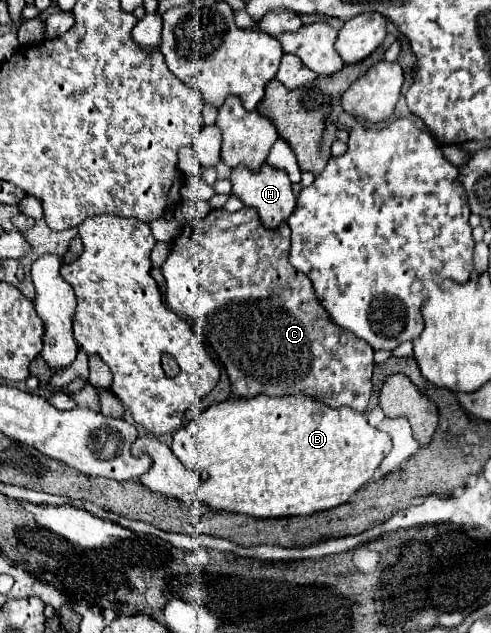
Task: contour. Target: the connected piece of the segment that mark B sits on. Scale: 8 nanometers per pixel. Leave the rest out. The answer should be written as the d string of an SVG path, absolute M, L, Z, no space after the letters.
M259 395L259 397L253 397L253 399L227 399L227 401L221 401L221 403L215 403L207 409L203 409L193 421L189 421L187 425L183 425L179 431L173 433L171 451L177 455L177 459L181 463L185 463L185 467L189 467L189 471L196 471L201 474L207 473L208 477L206 479L199 475L201 483L197 488L197 497L203 503L207 503L209 507L219 509L219 511L231 511L231 513L261 517L261 519L279 519L279 517L293 517L293 515L313 515L313 513L327 511L331 507L347 503L349 501L347 495L353 495L357 489L361 489L363 485L367 485L373 479L375 469L387 457L387 453L391 451L391 439L383 431L371 427L367 423L365 415L353 411L351 407L329 407L329 405L319 403L317 399L313 399L309 395L291 395L291 397L265 397L265 395Z

